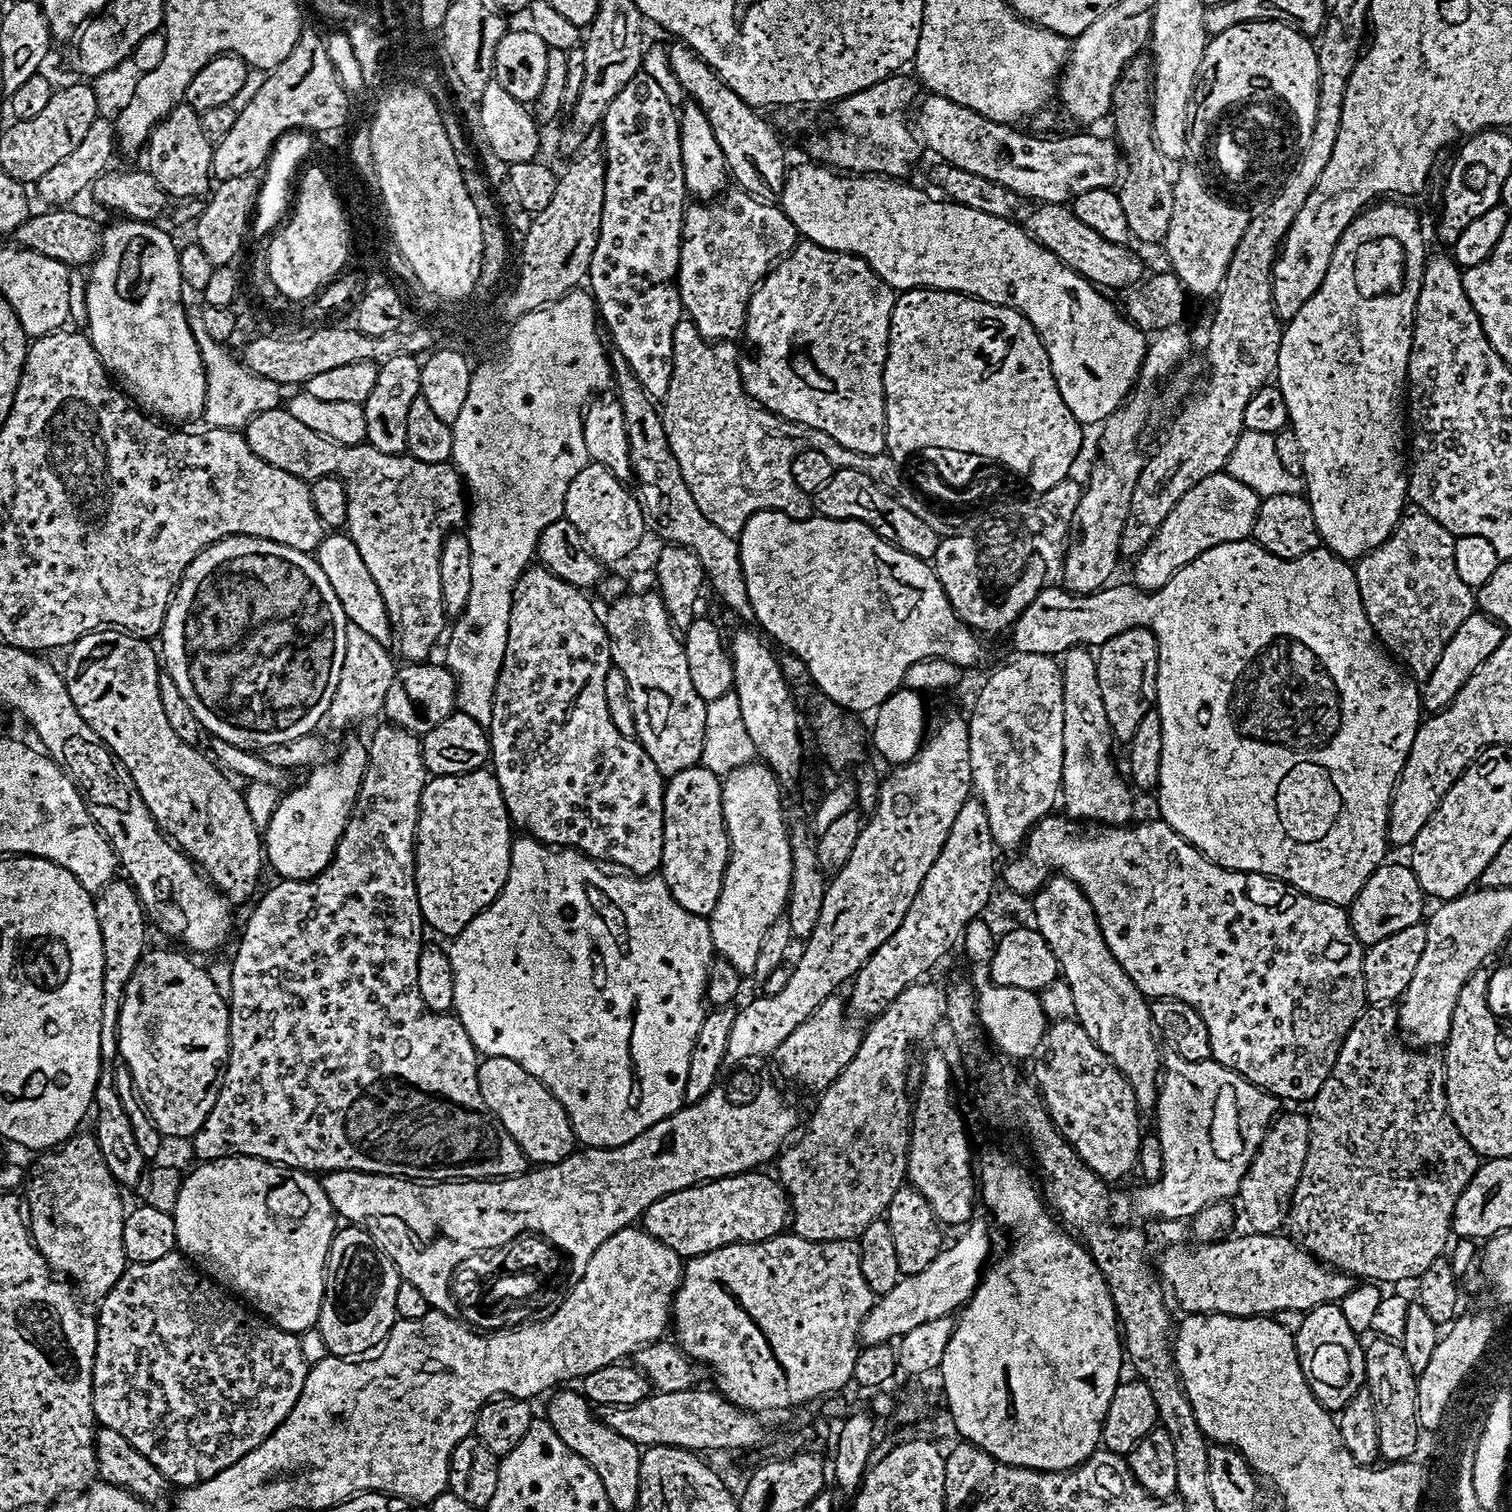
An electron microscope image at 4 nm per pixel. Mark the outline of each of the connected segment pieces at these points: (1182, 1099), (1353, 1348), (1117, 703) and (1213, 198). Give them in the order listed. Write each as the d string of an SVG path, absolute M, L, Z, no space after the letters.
M1165 1051L1162 1056L1162 1075L1158 1085L1156 1094L1156 1107L1154 1109L1154 1116L1160 1119L1160 1129L1158 1135L1160 1137L1160 1145L1162 1146L1162 1154L1164 1161L1162 1169L1164 1173L1160 1176L1160 1181L1157 1184L1152 1184L1147 1188L1141 1187L1140 1191L1140 1218L1150 1218L1150 1216L1161 1216L1164 1220L1184 1220L1197 1216L1199 1212L1206 1206L1211 1204L1218 1204L1227 1201L1229 1198L1235 1197L1240 1190L1240 1183L1243 1176L1247 1174L1248 1168L1255 1159L1256 1154L1263 1142L1265 1131L1272 1124L1274 1117L1277 1115L1278 1101L1275 1096L1269 1096L1267 1092L1263 1092L1261 1088L1254 1087L1249 1080L1244 1076L1239 1076L1234 1070L1230 1070L1226 1066L1222 1066L1217 1060L1211 1058L1207 1060L1199 1060L1198 1062L1190 1062L1186 1058L1182 1058L1178 1054Z
M1337 1303L1320 1304L1311 1311L1305 1313L1304 1322L1300 1330L1293 1337L1296 1346L1296 1353L1299 1358L1299 1366L1303 1376L1307 1378L1315 1398L1325 1409L1331 1412L1343 1411L1345 1405L1349 1403L1359 1393L1365 1385L1365 1358L1364 1348L1359 1344L1359 1335L1350 1329L1350 1324L1346 1316Z
M1131 628L1125 632L1117 632L1115 634L1109 635L1108 637L1099 645L1098 651L1095 653L1096 665L1098 666L1098 686L1102 689L1102 703L1106 706L1106 722L1110 726L1113 737L1117 741L1127 742L1134 738L1134 730L1138 730L1138 726L1142 722L1142 718L1146 718L1148 712L1153 711L1156 702L1156 675L1158 674L1158 646L1156 645L1156 639L1154 634L1149 628Z
M1192 166L1175 173L1172 193L1174 210L1170 218L1170 230L1168 237L1162 241L1163 247L1168 247L1171 271L1176 273L1176 277L1193 297L1215 297L1238 242L1242 234L1246 234L1249 213L1244 213L1247 211L1243 207L1230 204L1209 190L1201 173Z

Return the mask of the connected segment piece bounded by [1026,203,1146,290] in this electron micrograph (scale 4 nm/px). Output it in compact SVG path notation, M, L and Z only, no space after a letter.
M1041 203L1028 216L1026 231L1029 236L1050 250L1068 268L1073 268L1079 276L1084 276L1101 289L1123 290L1145 279L1144 264L1131 252L1131 247L1106 242L1100 234L1094 234L1090 226L1078 222L1071 207L1062 204Z

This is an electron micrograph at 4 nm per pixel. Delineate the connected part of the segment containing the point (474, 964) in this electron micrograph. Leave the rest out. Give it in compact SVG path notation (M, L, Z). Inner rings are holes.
M520 838L513 839L512 857L510 858L510 866L508 867L508 881L504 883L504 888L496 895L496 901L494 901L489 908L478 913L477 916L463 928L462 931L454 937L451 943L449 943L452 945L447 945L446 951L450 958L450 966L454 970L454 1012L462 1022L462 1026L466 1030L470 1042L476 1047L477 1053L479 1053L481 1057L497 1056L498 1058L510 1058L514 1062L518 1062L522 1066L522 1070L534 1074L534 1078L538 1078L551 1090L554 1094L554 1098L558 1098L558 1102L562 1102L562 1106L568 1115L568 1120L572 1123L572 1132L576 1135L576 1139L581 1145L590 1148L617 1148L626 1142L630 1142L634 1138L638 1138L638 1134L650 1130L650 1126L662 1122L667 1116L673 1116L684 1104L686 1078L690 1070L690 1050L694 1046L696 1035L706 1015L706 983L710 965L714 960L710 926L705 917L690 914L690 910L682 910L682 906L678 906L678 902L674 902L674 898L670 894L666 882L659 875L653 874L647 878L637 878L631 874L616 874L620 876L611 876L610 873L603 872L603 870L608 870L601 867L597 861L575 849L560 848L557 850L555 847L541 844L539 840L533 840L531 838L523 839L524 840L520 840Z

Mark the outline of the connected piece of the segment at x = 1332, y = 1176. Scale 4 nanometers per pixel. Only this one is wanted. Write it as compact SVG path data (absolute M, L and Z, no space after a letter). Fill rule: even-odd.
M1372 1006L1359 1016L1354 1026L1346 1034L1346 1038L1340 1047L1338 1058L1326 1078L1322 1082L1322 1090L1312 1097L1310 1107L1309 1124L1309 1148L1302 1166L1301 1177L1297 1180L1297 1186L1290 1197L1290 1226L1292 1222L1291 1239L1295 1240L1305 1252L1311 1252L1317 1260L1335 1266L1345 1274L1351 1274L1356 1278L1363 1278L1368 1282L1384 1284L1396 1284L1399 1280L1415 1281L1430 1262L1441 1259L1449 1247L1448 1236L1452 1232L1452 1215L1454 1206L1466 1190L1470 1178L1480 1168L1481 1157L1470 1146L1470 1142L1458 1130L1458 1126L1448 1114L1448 1091L1444 1085L1445 1061L1440 1060L1436 1054L1429 1054L1424 1050L1413 1050L1405 1046L1398 1039L1398 1012L1392 1006Z

